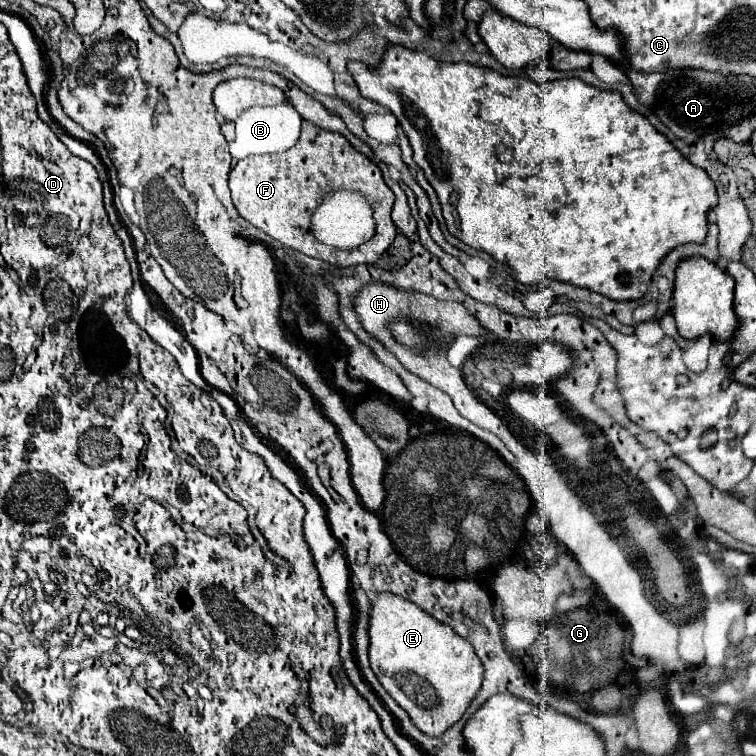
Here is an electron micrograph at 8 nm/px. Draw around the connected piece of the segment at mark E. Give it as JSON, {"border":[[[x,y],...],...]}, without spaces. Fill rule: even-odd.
{"border":[[[379,592],[371,600],[367,634],[371,670],[423,734],[441,736],[465,714],[483,680],[483,666],[467,640],[391,592]]]}

